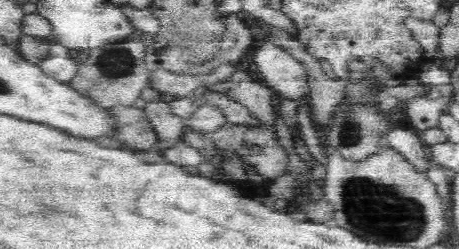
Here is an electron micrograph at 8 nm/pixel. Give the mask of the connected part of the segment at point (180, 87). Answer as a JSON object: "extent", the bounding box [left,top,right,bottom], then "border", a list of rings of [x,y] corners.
{"extent":[150,62,238,97],"border":[[[225,62],[205,73],[180,73],[173,70],[156,70],[150,77],[150,86],[165,94],[179,97],[191,96],[199,86],[211,86],[224,81],[238,72],[236,64]]]}

